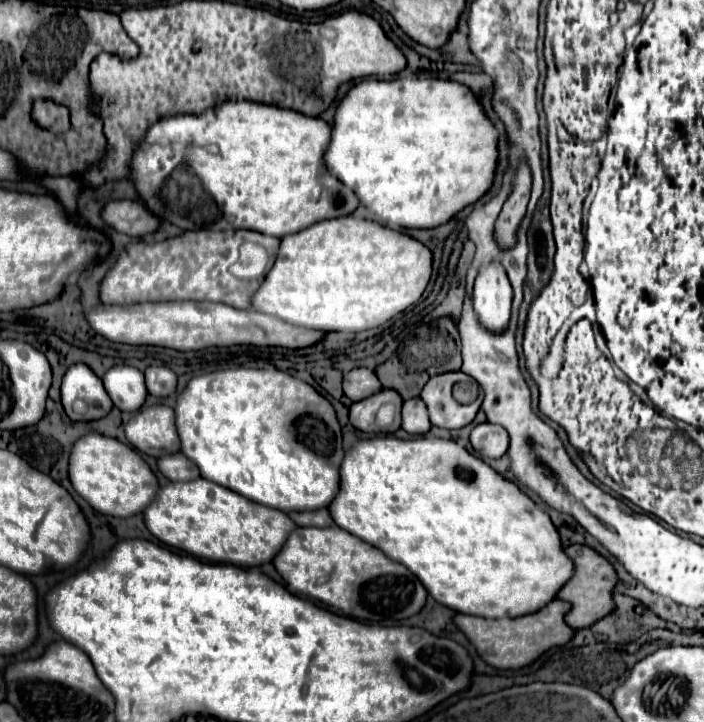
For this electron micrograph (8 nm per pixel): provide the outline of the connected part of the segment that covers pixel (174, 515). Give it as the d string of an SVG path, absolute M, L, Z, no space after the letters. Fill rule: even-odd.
M206 479L188 483L168 483L160 487L154 503L144 511L146 527L162 543L186 551L198 559L258 567L270 563L296 523L278 509L248 501L246 497Z

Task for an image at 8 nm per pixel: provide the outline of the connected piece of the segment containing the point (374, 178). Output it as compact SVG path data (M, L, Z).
M400 77L394 81L364 79L354 85L338 105L332 131L334 135L324 157L328 169L356 191L362 205L366 205L378 221L390 223L394 229L444 225L458 211L476 203L494 183L498 131L472 89L456 81L434 77Z

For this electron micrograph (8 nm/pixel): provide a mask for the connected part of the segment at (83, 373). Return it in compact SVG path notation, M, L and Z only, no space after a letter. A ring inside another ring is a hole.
M76 363L66 371L62 381L62 405L72 421L96 421L106 417L114 407L102 385L102 379L84 363ZM76 399L84 399L90 405L86 415L72 411L72 403Z

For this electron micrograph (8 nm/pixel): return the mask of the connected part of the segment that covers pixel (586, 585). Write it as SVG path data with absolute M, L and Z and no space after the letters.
M572 545L566 549L566 555L574 561L576 573L562 587L562 591L558 593L558 599L572 603L572 611L566 615L566 623L574 629L584 629L584 627L594 625L596 621L600 621L602 617L606 617L614 611L616 605L614 605L612 593L614 593L614 587L618 583L618 575L616 575L616 569L612 567L612 563L588 545Z

